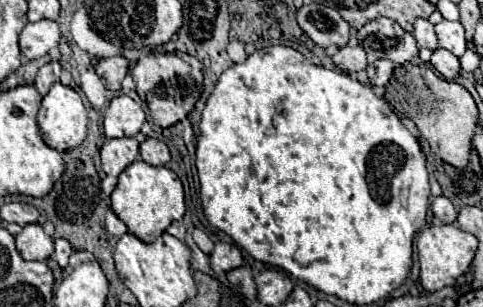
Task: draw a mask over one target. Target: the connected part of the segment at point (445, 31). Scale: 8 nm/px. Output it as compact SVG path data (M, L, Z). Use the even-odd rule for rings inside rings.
M441 21L435 25L435 33L439 39L439 47L451 51L453 55L461 57L467 49L467 39L465 39L465 31L461 27L461 23L457 21Z

